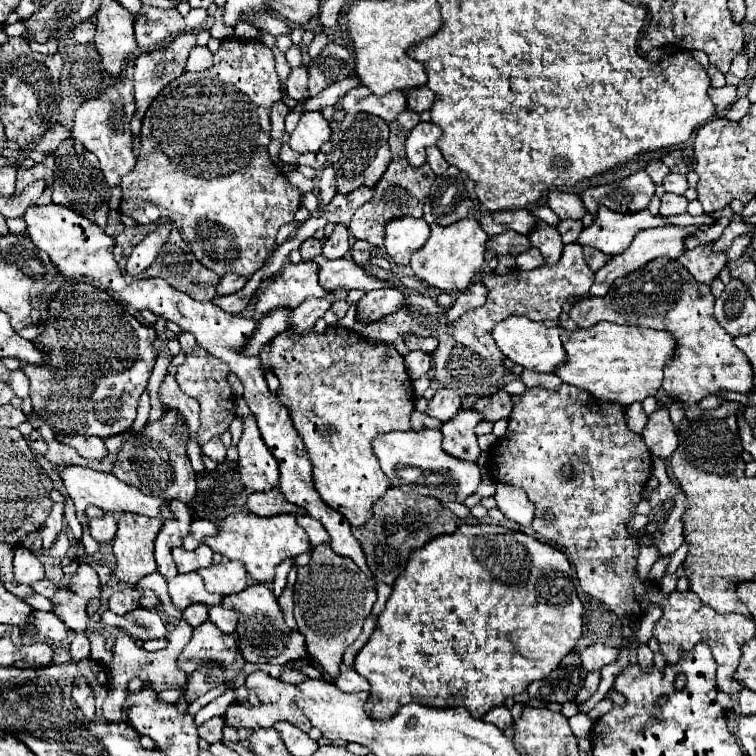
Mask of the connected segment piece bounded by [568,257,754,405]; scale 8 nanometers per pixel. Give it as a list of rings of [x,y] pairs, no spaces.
[[[658,257],[638,271],[616,279],[604,297],[584,297],[568,315],[580,329],[588,329],[600,321],[636,325],[636,317],[644,317],[644,327],[670,331],[676,337],[678,347],[672,361],[664,367],[662,389],[672,401],[696,405],[706,395],[718,395],[720,391],[750,393],[754,389],[752,365],[748,357],[736,349],[732,335],[716,321],[714,301],[710,285],[702,285],[692,279],[676,259]]]

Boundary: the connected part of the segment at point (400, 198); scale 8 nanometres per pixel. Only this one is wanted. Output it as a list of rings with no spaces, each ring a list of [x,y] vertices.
[[[406,109],[404,113],[398,115],[396,121],[388,123],[390,125],[390,151],[392,151],[392,163],[388,165],[388,169],[384,171],[384,175],[380,177],[380,181],[376,183],[376,187],[372,187],[374,195],[372,195],[372,201],[364,203],[360,209],[356,209],[348,229],[350,233],[356,237],[356,239],[364,239],[368,241],[370,245],[374,247],[382,247],[384,245],[384,223],[392,221],[392,217],[416,217],[420,219],[424,215],[424,201],[430,193],[430,187],[432,187],[432,181],[434,181],[434,173],[428,165],[422,165],[422,167],[412,167],[406,159],[406,153],[404,153],[404,143],[406,143],[406,137],[408,133],[420,123],[420,117],[418,113]]]

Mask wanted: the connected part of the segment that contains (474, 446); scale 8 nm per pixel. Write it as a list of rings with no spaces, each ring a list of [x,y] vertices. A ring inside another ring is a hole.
[[[472,409],[458,411],[450,421],[446,421],[440,427],[444,435],[444,443],[442,443],[444,451],[464,461],[476,461],[480,455],[480,447],[478,447],[478,435],[474,429],[480,421],[482,421],[480,413]]]

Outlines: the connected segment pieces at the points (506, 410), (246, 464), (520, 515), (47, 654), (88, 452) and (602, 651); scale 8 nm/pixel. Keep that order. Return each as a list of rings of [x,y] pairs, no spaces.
[[[500,391],[490,397],[482,397],[476,401],[474,409],[480,411],[484,415],[484,419],[488,419],[488,421],[506,419],[512,411],[512,395],[508,395],[506,391]]]
[[[242,417],[242,421],[244,433],[238,443],[238,467],[242,483],[250,491],[268,491],[272,487],[278,487],[278,461],[272,457],[266,443],[262,441],[254,417]]]
[[[498,481],[496,495],[494,495],[498,509],[518,525],[530,525],[534,519],[534,505],[528,501],[526,493],[522,489],[516,489],[516,485],[504,485],[504,481]]]
[[[32,643],[26,647],[24,663],[28,663],[28,667],[32,669],[50,667],[50,663],[54,663],[54,651],[48,643]]]
[[[68,435],[68,437],[58,437],[58,441],[74,447],[86,459],[102,459],[102,457],[106,457],[106,445],[104,445],[104,439],[100,439],[100,437]]]
[[[590,645],[580,651],[580,659],[586,671],[602,671],[606,665],[614,663],[620,655],[620,647],[606,647],[606,645]]]

